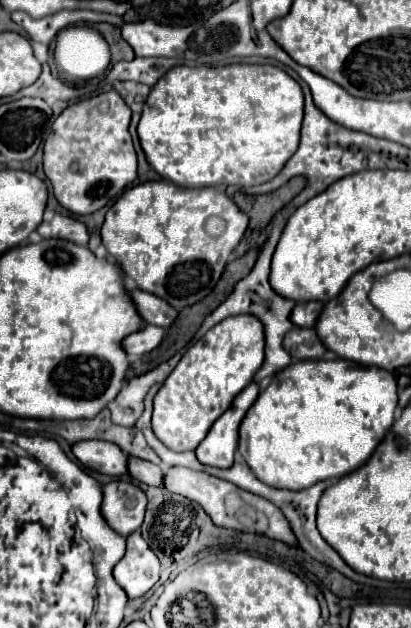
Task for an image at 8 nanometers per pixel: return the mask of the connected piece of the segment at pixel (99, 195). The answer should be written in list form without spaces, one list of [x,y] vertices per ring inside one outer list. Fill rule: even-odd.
[[[116,90],[70,104],[54,122],[52,132],[44,144],[44,174],[50,178],[56,200],[74,214],[92,214],[116,198],[138,176],[138,156],[128,132],[132,112]],[[108,102],[108,112],[100,112],[100,104]]]

